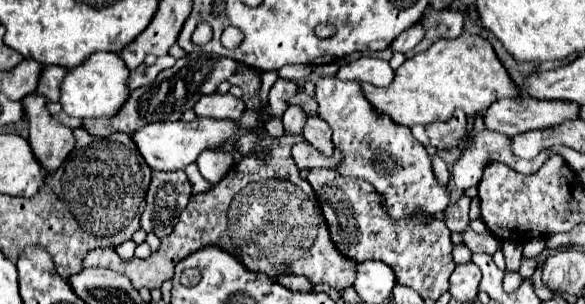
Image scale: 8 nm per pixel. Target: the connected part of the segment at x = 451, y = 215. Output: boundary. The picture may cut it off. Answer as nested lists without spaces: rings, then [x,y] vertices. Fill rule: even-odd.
[[[466,194],[460,196],[460,200],[456,204],[450,204],[442,214],[444,214],[444,222],[450,230],[458,230],[462,232],[468,226],[468,208],[470,208],[470,198]]]

